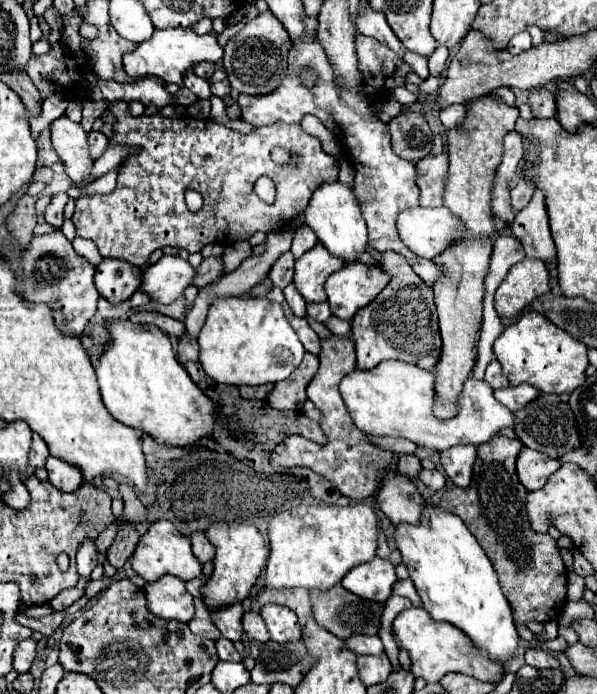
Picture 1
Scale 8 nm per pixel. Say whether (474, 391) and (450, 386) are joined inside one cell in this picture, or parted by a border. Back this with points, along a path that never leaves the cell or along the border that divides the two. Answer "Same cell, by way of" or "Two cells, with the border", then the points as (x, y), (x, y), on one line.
Two cells, with the border (433, 372), (436, 376), (437, 395), (435, 414), (436, 417), (442, 419), (449, 419), (457, 412), (457, 396), (461, 393), (465, 380), (471, 376)

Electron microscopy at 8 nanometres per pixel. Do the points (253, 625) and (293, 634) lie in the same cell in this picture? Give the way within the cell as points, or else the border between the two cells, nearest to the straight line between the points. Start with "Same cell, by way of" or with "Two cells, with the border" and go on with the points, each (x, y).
Two cells, with the border (260, 613), (262, 619), (264, 620), (265, 626), (268, 628), (269, 640)

